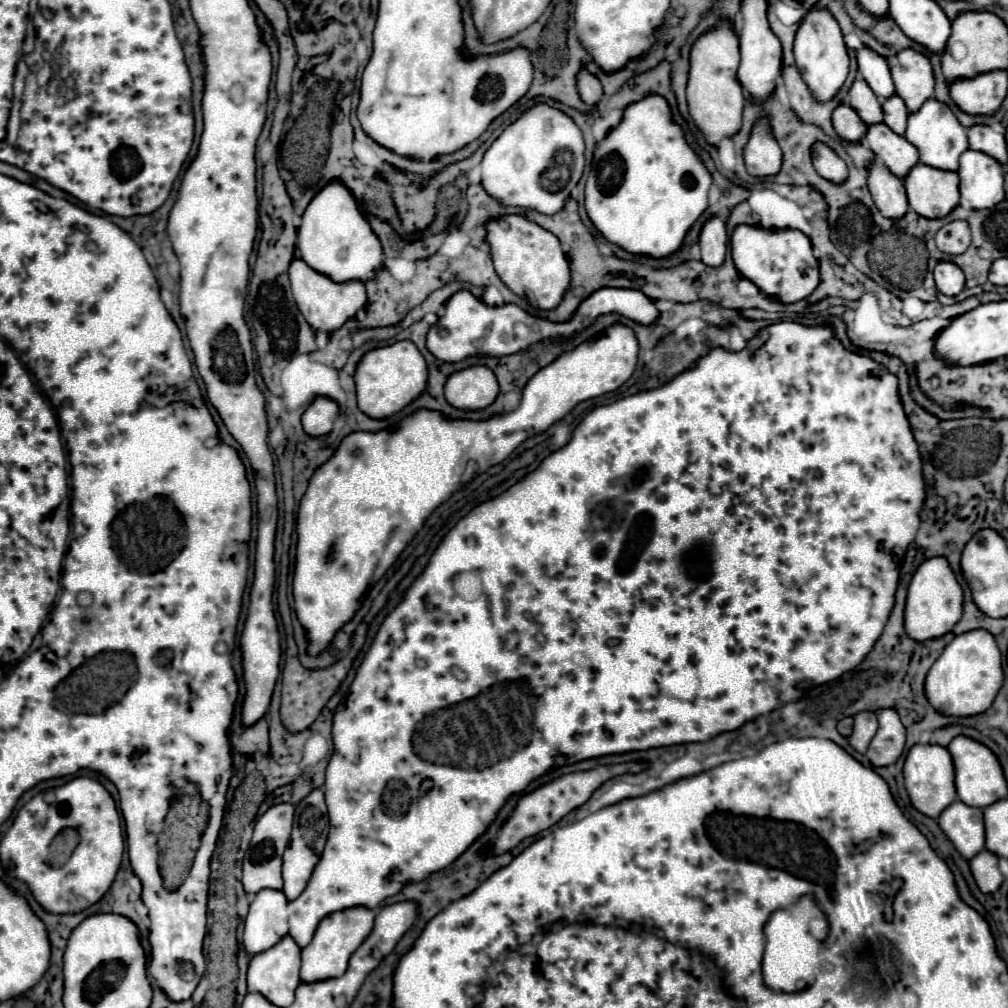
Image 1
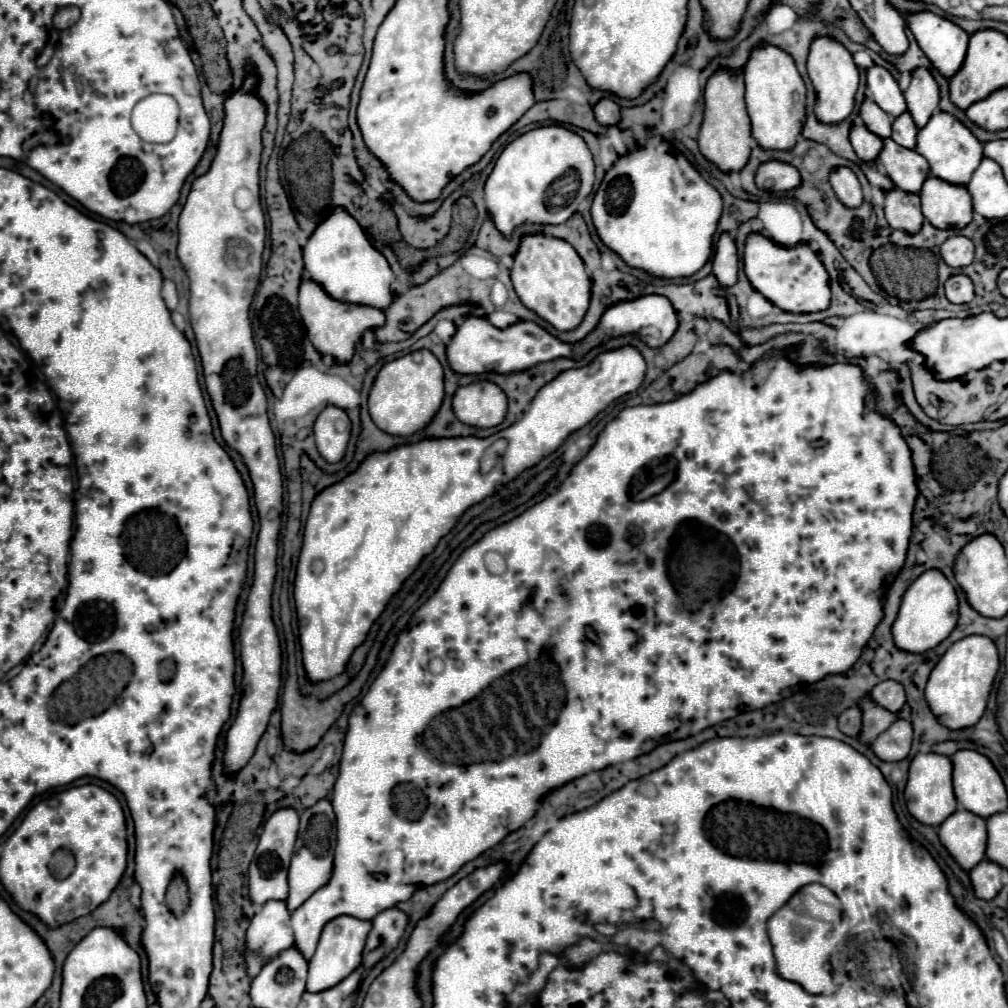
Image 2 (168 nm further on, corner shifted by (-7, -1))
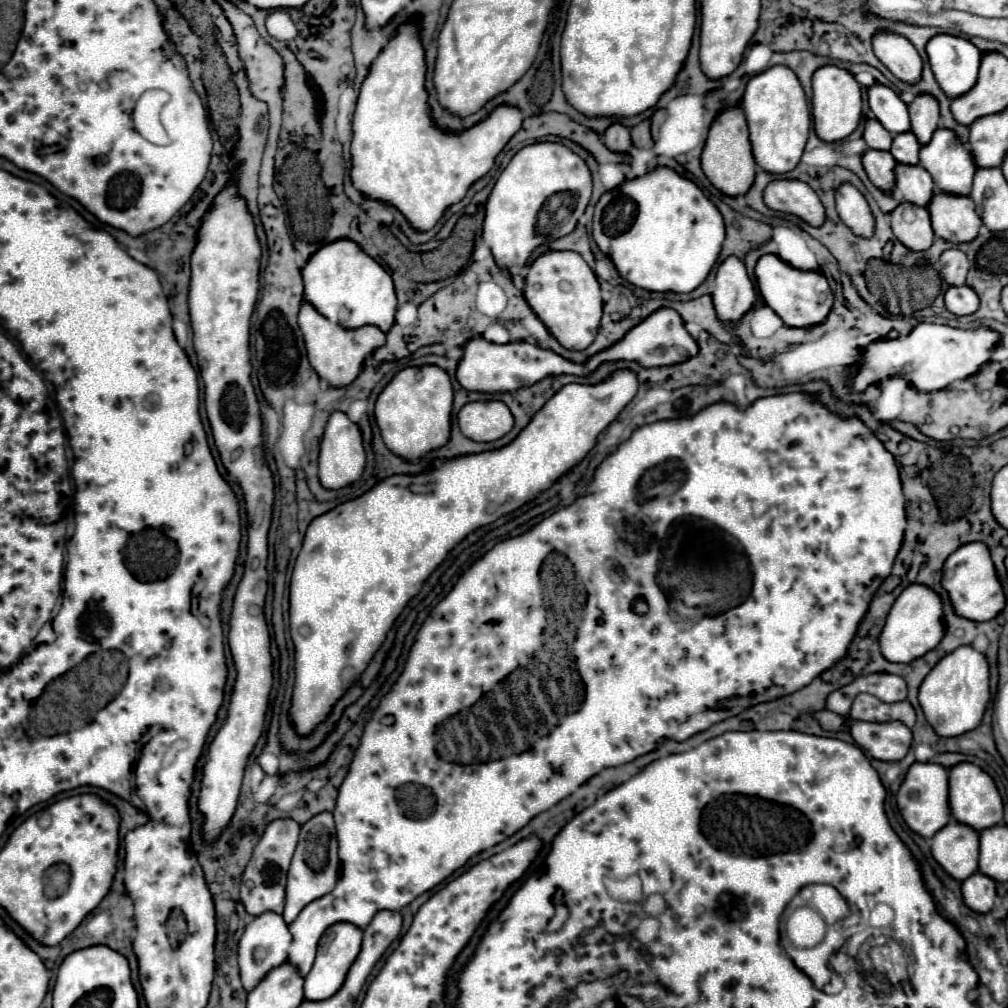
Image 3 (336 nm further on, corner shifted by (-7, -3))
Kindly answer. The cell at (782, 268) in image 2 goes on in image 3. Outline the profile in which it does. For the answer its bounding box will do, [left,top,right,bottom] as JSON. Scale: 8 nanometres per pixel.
[756,256,834,328]

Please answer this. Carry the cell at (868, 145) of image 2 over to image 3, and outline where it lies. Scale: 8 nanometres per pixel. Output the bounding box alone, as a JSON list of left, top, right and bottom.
[862,150,896,194]

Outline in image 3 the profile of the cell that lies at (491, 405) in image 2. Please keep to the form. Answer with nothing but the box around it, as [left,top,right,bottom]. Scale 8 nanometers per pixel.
[458,402,514,442]

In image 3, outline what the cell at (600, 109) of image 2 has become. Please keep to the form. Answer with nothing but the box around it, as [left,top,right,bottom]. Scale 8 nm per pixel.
[604,124,632,152]

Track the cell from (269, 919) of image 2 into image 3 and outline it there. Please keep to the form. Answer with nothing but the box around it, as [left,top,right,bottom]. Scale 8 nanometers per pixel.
[238,912,292,992]

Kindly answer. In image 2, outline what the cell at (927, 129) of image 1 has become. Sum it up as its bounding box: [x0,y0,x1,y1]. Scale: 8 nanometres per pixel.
[916,110,984,184]

